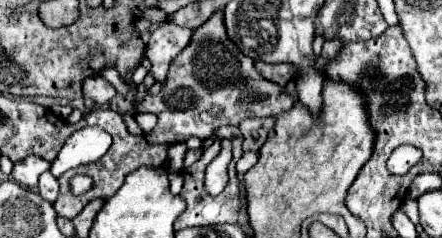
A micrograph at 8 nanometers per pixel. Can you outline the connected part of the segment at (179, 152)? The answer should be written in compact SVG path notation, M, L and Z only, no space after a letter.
M174 144L168 148L168 168L174 172L180 172L184 168L184 154L186 154L186 144Z

